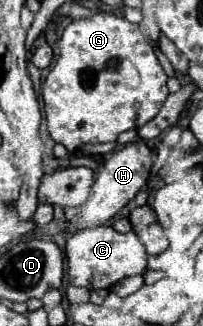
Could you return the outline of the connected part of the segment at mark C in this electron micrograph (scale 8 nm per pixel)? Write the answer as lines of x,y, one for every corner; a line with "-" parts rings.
110,225
84,229
74,233
66,241
66,257
68,257
68,283
76,287
84,287
88,291
108,289
116,281
130,275
146,273
146,251
138,241
136,233
118,233

